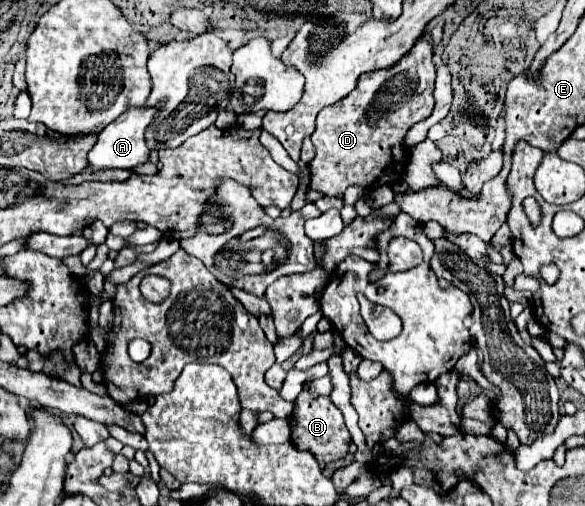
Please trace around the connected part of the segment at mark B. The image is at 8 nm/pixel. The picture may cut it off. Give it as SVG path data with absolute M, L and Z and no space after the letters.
M303 390L299 394L299 398L295 400L293 414L297 416L297 426L291 430L291 438L293 438L295 448L313 452L313 456L319 462L323 462L323 464L341 460L347 454L349 442L351 442L351 434L349 434L349 430L345 426L345 420L343 420L341 410L335 408L335 404L331 402L329 396L313 398L307 390Z

